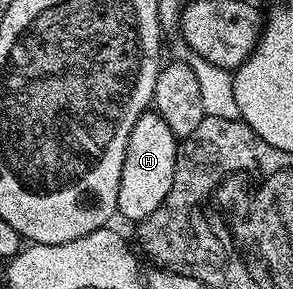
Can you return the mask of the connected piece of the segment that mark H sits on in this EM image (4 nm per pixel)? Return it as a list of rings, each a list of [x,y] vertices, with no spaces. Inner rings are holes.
[[[155,110],[141,114],[138,122],[134,122],[134,130],[130,130],[130,138],[126,142],[126,154],[122,162],[122,178],[118,182],[117,213],[128,220],[139,222],[144,220],[170,194],[174,182],[174,166],[178,151],[178,137],[172,133],[170,126]]]

